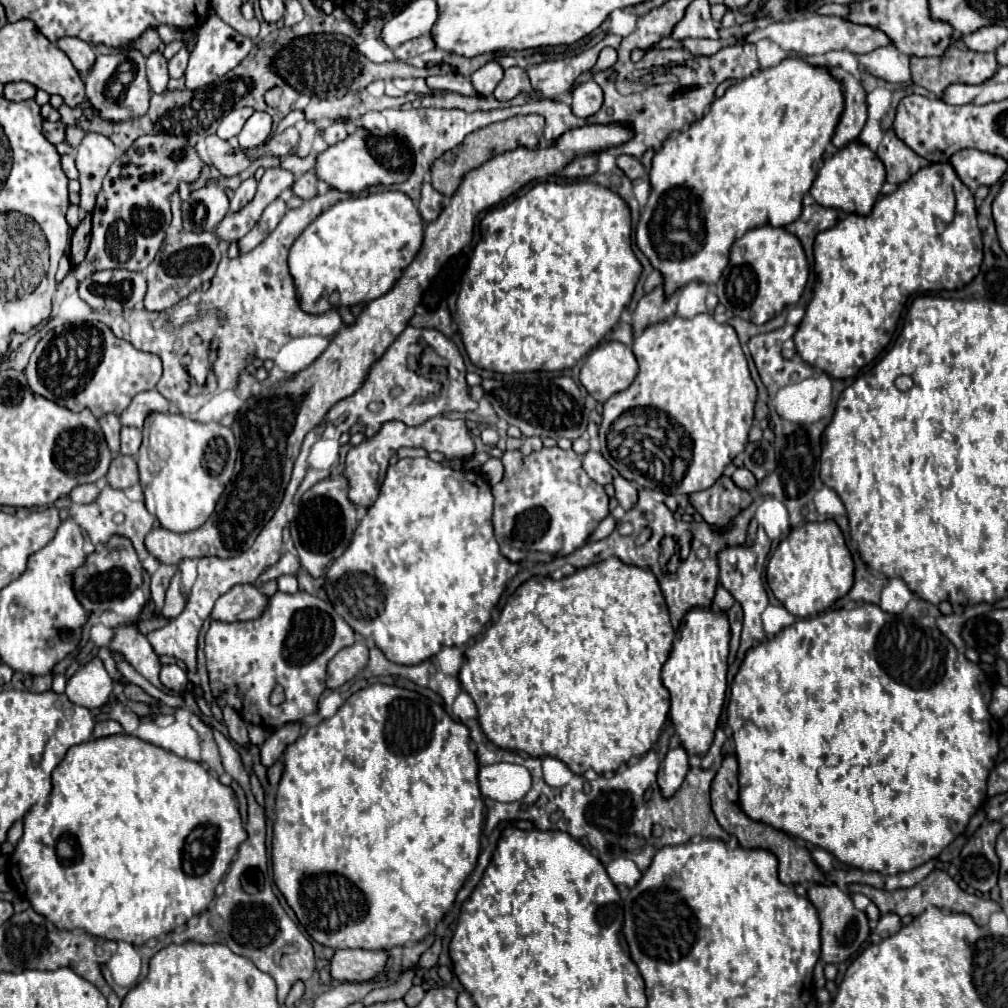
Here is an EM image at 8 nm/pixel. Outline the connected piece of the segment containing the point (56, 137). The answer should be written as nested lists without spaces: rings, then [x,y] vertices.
[[[44,120],[42,130],[44,130],[44,136],[46,136],[52,144],[64,142],[64,124],[62,124],[62,122],[48,122],[48,120]]]

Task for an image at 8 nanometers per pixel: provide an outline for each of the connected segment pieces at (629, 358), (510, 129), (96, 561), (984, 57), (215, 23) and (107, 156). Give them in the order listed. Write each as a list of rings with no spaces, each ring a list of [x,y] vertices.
[[[602,342],[588,354],[580,370],[580,382],[588,394],[604,404],[612,394],[626,390],[638,374],[638,362],[622,342]]]
[[[538,114],[514,116],[514,118],[508,118],[504,122],[496,122],[496,124],[486,126],[486,128],[480,128],[480,130],[468,134],[460,146],[448,150],[444,156],[440,156],[432,164],[432,186],[440,194],[444,194],[444,196],[452,196],[458,190],[460,182],[464,180],[464,176],[470,170],[476,170],[484,162],[492,160],[494,156],[510,152],[510,150],[516,150],[520,146],[524,146],[524,148],[536,148],[538,142],[540,142],[540,138],[542,138],[542,132],[544,132],[544,118],[538,116]]]
[[[114,536],[110,538],[110,542],[100,550],[88,556],[86,566],[78,568],[74,574],[74,592],[80,600],[80,604],[88,610],[88,612],[104,612],[110,610],[110,604],[114,600],[126,598],[128,594],[132,594],[136,588],[142,586],[144,582],[144,568],[130,544],[128,538],[122,536]]]
[[[948,46],[948,50],[938,56],[938,58],[910,58],[910,68],[912,68],[912,82],[926,88],[928,92],[932,92],[936,98],[944,96],[944,90],[950,84],[982,84],[988,78],[994,76],[994,72],[998,70],[994,52],[972,52],[964,46]]]
[[[210,16],[198,28],[198,42],[196,42],[196,48],[190,52],[190,62],[186,68],[186,90],[198,90],[216,82],[224,74],[234,70],[248,56],[252,46],[254,44],[246,36],[238,34],[232,26],[222,22],[218,16]]]
[[[86,134],[82,144],[76,148],[76,168],[80,172],[80,218],[90,214],[96,204],[104,174],[116,160],[116,146],[102,134]]]

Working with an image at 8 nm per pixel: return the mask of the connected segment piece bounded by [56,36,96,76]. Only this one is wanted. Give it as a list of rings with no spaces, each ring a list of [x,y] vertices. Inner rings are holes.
[[[66,36],[66,38],[60,38],[56,44],[72,60],[72,64],[80,72],[80,76],[88,74],[88,70],[94,66],[96,52],[88,42],[80,40],[80,38],[68,38]]]

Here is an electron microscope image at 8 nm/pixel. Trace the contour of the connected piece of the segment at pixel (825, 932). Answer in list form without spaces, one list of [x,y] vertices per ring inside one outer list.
[[[812,884],[808,888],[808,900],[816,906],[822,922],[822,960],[826,964],[840,964],[856,954],[868,942],[868,918],[864,912],[856,910],[850,894],[840,890],[836,884]]]

